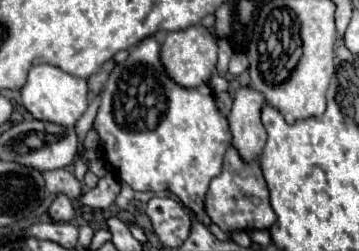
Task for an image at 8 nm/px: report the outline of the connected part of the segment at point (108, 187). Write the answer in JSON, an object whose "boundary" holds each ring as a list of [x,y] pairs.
{"boundary":[[[107,174],[99,180],[99,184],[91,190],[85,190],[79,198],[79,206],[91,206],[99,210],[107,210],[119,194],[119,180],[113,174]]]}

